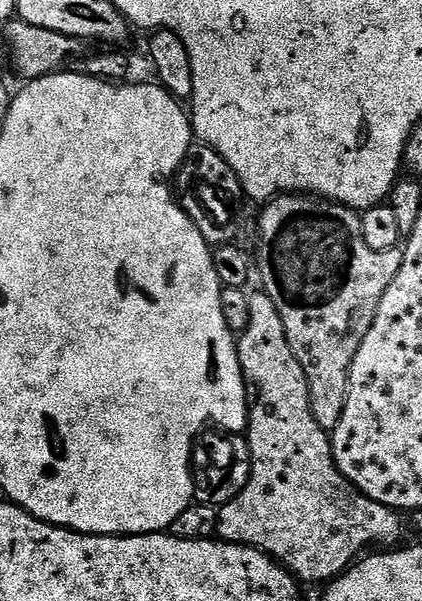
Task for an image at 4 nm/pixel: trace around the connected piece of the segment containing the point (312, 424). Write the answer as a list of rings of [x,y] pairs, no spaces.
[[[258,294],[251,295],[249,325],[237,339],[239,364],[247,382],[245,438],[251,451],[251,480],[236,499],[218,508],[217,535],[222,542],[240,543],[265,552],[304,584],[326,585],[338,579],[364,553],[402,544],[404,516],[392,507],[365,497],[346,479],[341,469],[337,469],[328,432],[323,431],[313,417],[305,369],[301,369],[301,361],[297,361],[293,349],[289,349],[281,313],[277,313],[273,297]]]

